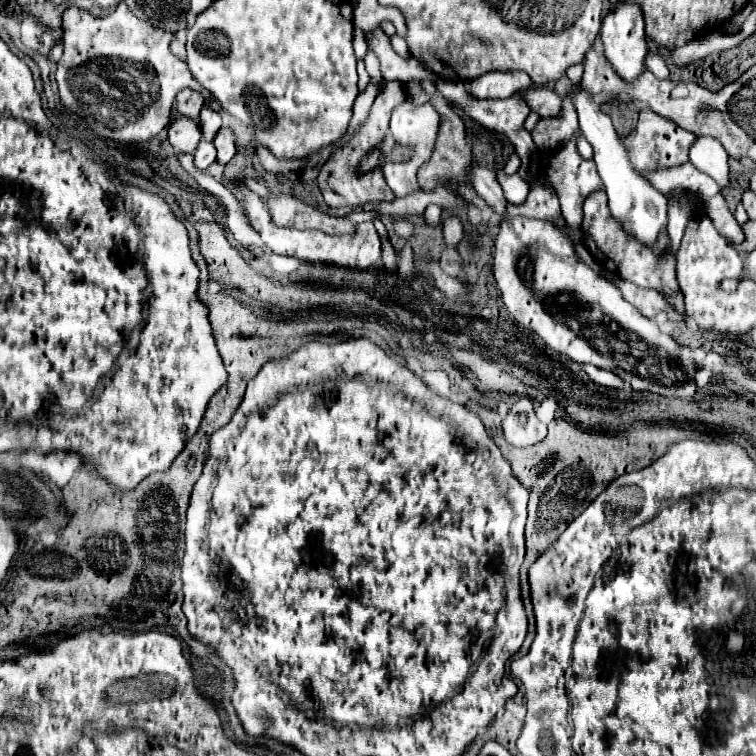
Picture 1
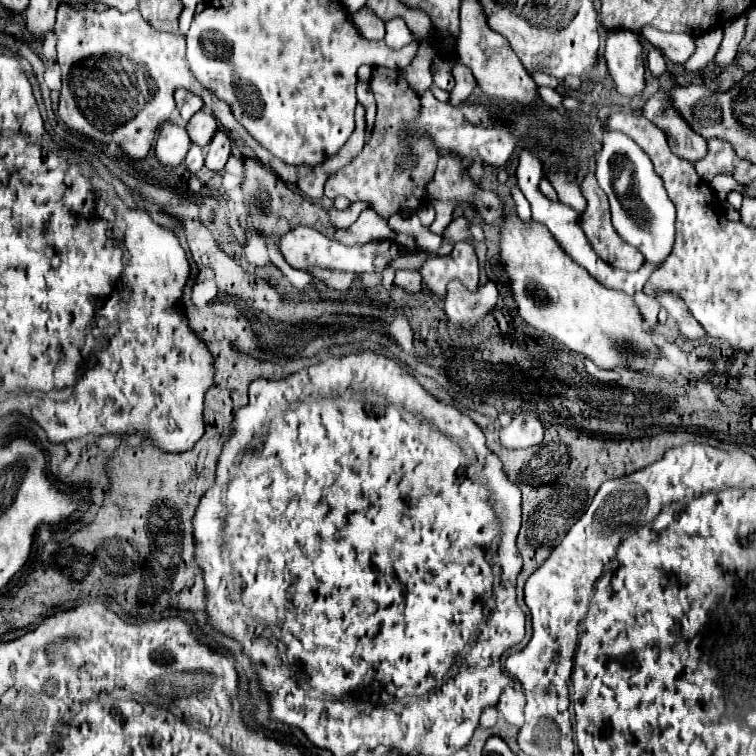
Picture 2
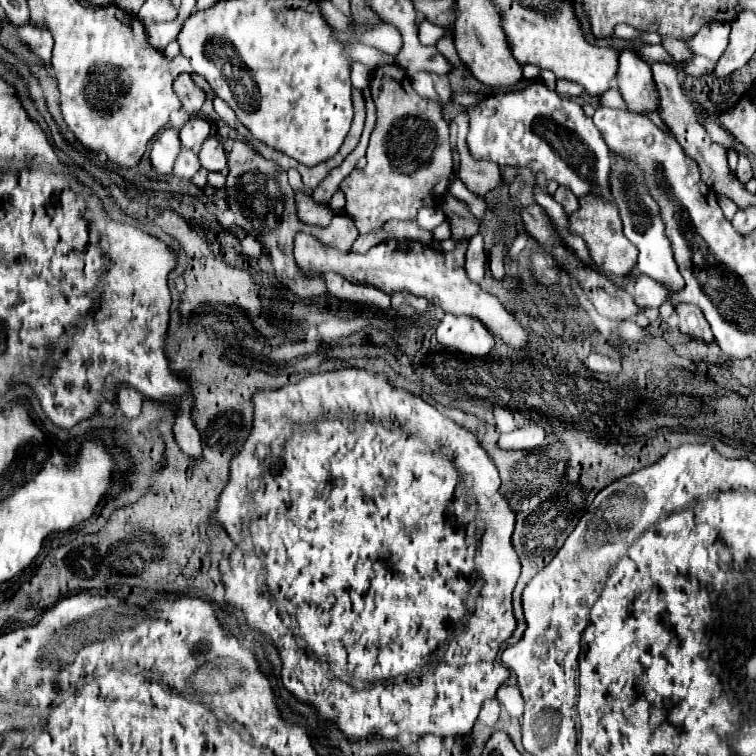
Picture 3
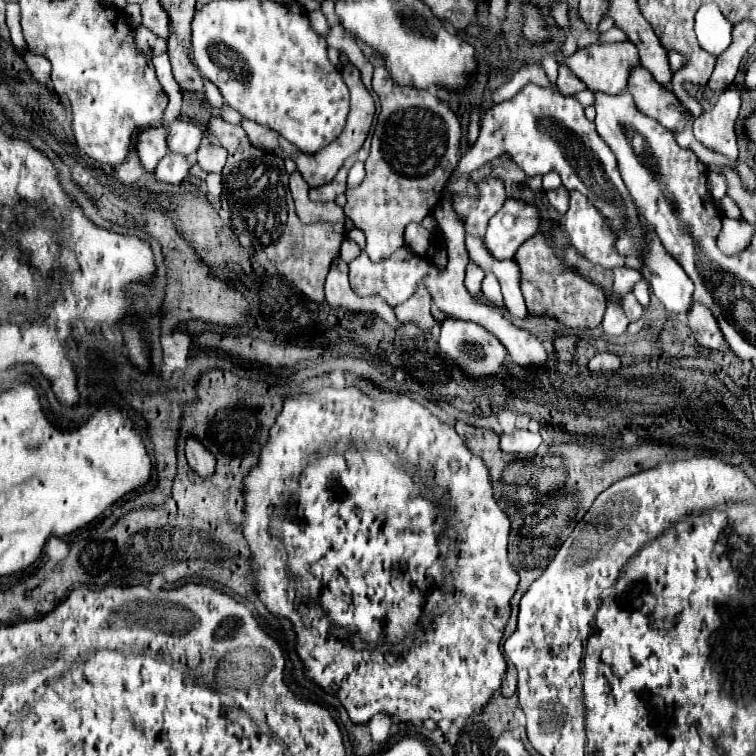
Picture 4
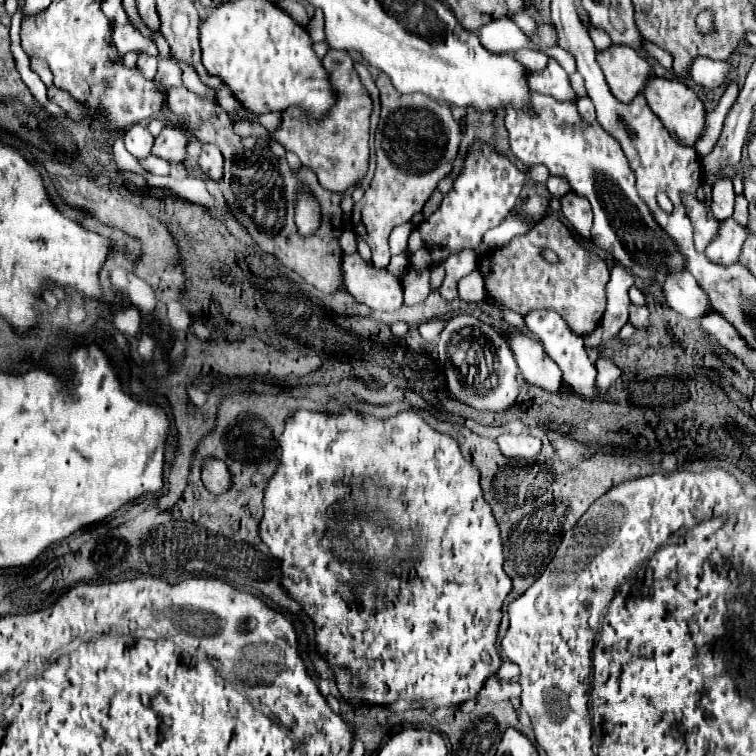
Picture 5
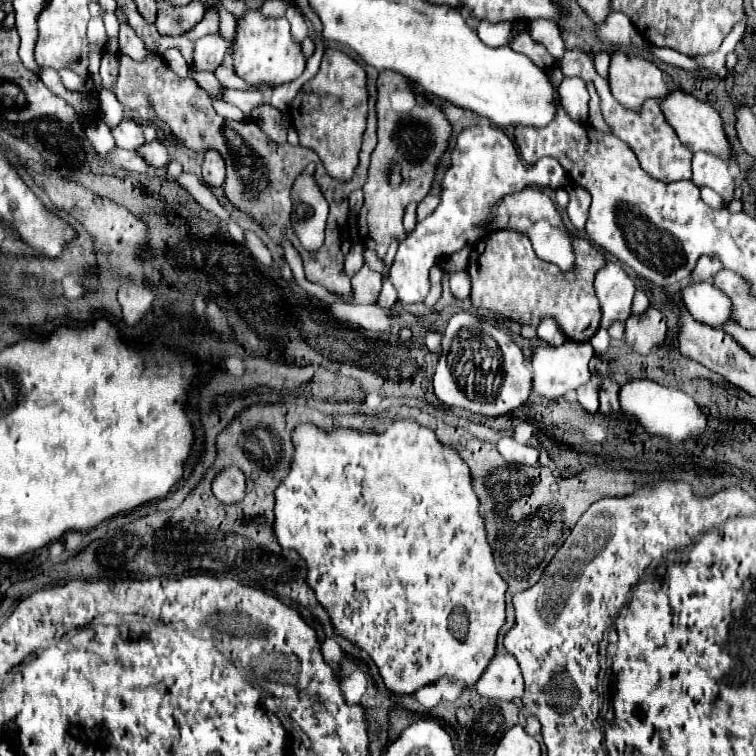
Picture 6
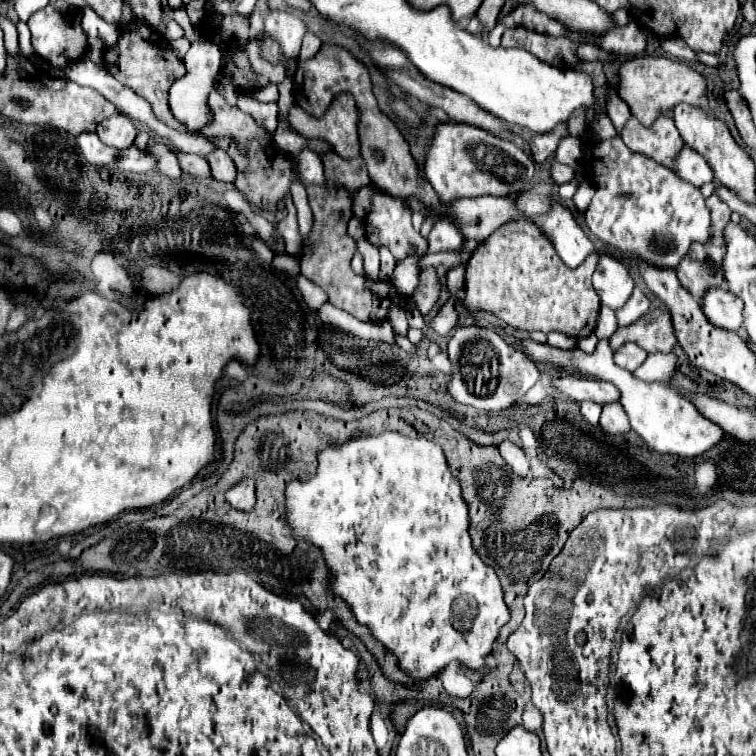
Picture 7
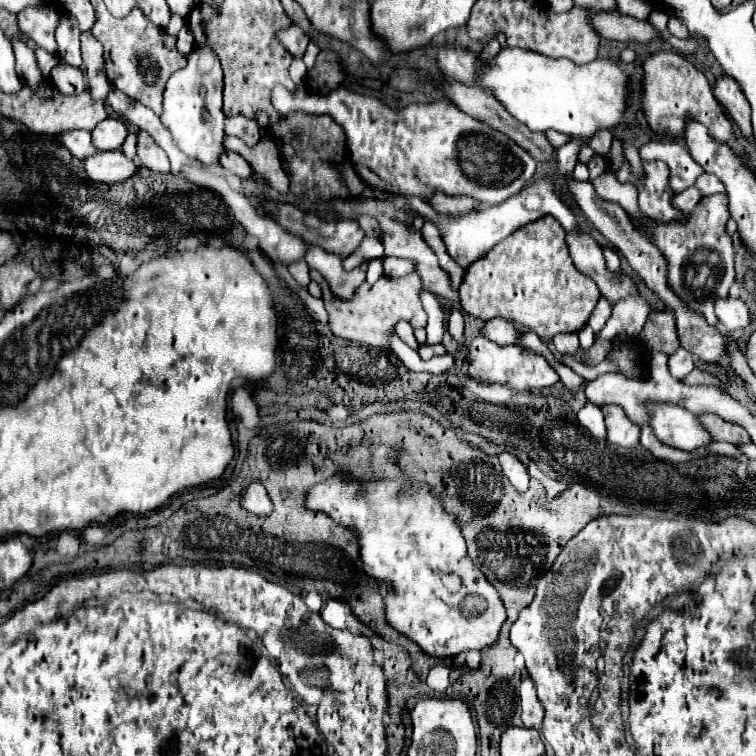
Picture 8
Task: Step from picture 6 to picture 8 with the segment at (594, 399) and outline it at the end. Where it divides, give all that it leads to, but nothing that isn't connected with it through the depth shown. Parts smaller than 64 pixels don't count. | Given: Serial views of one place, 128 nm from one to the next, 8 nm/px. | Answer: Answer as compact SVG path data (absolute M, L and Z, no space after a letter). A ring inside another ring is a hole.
M586 404L580 412L578 412L578 420L580 424L600 442L608 442L606 440L606 426L604 426L604 416L600 412L600 408L596 404Z

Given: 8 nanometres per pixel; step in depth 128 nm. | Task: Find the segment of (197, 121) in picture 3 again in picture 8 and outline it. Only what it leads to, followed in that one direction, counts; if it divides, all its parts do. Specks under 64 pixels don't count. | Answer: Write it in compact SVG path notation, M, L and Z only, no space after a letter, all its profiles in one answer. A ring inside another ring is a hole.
M120 150L96 152L94 156L82 160L82 166L94 182L124 182L138 170L138 166Z

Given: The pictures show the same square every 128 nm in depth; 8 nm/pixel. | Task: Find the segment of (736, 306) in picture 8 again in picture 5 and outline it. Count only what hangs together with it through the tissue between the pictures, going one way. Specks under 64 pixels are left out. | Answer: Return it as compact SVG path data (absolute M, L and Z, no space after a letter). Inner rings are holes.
M690 272L668 274L664 280L664 296L668 306L686 318L702 320L710 312L710 300L706 300L706 292L702 292L702 286Z

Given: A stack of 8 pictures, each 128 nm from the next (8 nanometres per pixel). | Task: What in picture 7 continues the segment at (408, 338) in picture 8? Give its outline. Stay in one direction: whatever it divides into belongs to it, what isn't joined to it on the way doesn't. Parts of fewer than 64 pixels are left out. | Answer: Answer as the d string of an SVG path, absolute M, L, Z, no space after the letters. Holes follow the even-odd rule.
M399 306L391 308L388 312L388 322L390 322L395 331L406 336L409 325L406 318L406 310L404 308Z

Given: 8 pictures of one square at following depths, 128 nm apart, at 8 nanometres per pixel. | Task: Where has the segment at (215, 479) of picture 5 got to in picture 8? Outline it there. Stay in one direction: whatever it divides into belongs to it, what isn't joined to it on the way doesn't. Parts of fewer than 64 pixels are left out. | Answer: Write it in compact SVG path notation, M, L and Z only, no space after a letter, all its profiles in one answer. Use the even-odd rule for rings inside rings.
M254 482L254 484L250 484L246 488L240 504L242 504L242 508L246 508L248 512L258 514L258 516L266 516L266 514L270 514L274 510L274 504L268 498L266 488L260 482Z

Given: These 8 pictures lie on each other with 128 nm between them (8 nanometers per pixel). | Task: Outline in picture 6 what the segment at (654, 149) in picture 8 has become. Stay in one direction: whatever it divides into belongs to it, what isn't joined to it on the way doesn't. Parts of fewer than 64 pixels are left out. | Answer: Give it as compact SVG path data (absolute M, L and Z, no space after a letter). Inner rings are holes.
M696 152L694 160L692 160L692 182L696 186L708 186L708 188L716 190L728 204L734 194L734 180L728 172L730 164L732 162L720 160L712 154Z

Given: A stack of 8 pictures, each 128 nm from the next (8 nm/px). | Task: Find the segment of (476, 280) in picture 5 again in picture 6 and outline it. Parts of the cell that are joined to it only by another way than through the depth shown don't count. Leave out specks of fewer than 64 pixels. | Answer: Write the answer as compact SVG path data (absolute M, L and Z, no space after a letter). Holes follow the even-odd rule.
M466 270L450 276L450 290L458 300L466 300L470 296L470 276Z

